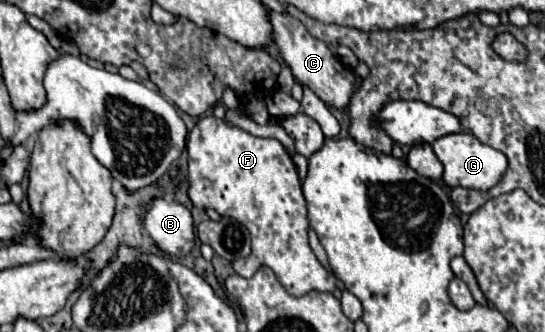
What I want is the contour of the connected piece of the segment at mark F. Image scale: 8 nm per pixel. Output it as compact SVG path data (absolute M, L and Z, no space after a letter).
M206 116L200 118L198 124L190 130L186 150L188 150L188 180L190 180L188 196L192 204L198 210L212 208L222 216L238 220L248 228L252 236L252 254L246 260L234 262L234 270L240 276L250 278L260 266L268 266L274 270L276 278L292 296L302 296L310 290L320 290L320 292L336 290L336 278L318 262L316 254L308 244L310 222L308 222L308 208L304 204L302 184L298 180L298 172L290 154L284 150L284 146L278 140L256 138L244 132L242 128L232 126L220 118Z

